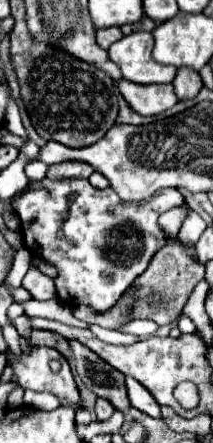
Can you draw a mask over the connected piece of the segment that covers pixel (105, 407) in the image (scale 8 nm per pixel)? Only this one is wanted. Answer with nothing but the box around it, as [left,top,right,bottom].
[95,399,115,421]

